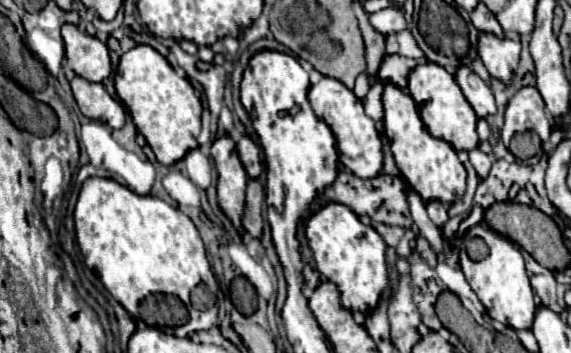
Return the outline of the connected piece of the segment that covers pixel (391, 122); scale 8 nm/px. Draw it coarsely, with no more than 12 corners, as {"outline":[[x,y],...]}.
{"outline":[[383,88],[385,134],[427,202],[463,196],[465,166],[425,130],[405,90]]}

